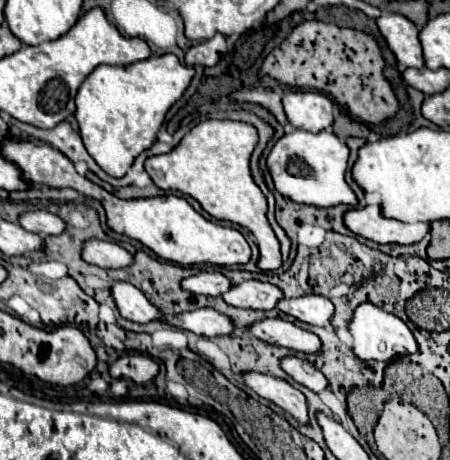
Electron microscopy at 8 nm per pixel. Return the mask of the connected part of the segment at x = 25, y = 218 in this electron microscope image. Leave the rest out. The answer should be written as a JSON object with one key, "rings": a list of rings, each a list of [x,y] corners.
{"rings":[[[31,210],[31,212],[23,212],[19,216],[19,224],[33,234],[41,234],[41,236],[53,236],[53,234],[61,234],[65,230],[65,222],[57,216],[51,214],[47,210]]]}

